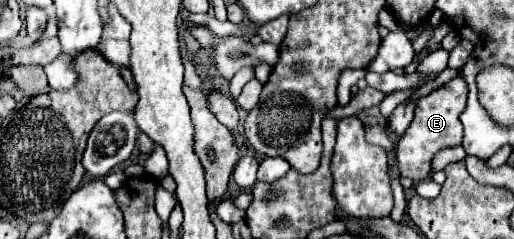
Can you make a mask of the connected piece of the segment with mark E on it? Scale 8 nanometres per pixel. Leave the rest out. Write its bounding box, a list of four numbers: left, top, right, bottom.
[396,77,468,181]

